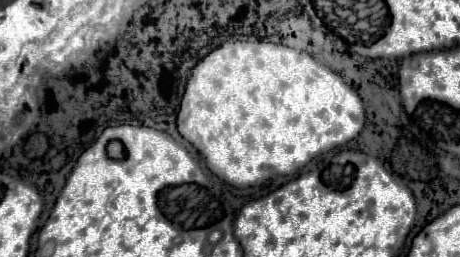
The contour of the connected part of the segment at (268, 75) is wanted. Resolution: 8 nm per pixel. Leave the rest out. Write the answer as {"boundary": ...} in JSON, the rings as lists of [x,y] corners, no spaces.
{"boundary":[[[238,40],[220,44],[190,70],[176,118],[178,132],[202,154],[210,172],[236,188],[262,184],[270,174],[296,174],[314,156],[356,138],[364,122],[364,104],[358,92],[310,54],[274,42]]]}

